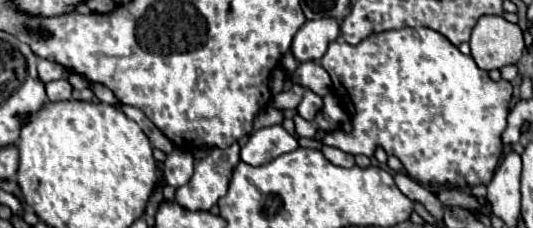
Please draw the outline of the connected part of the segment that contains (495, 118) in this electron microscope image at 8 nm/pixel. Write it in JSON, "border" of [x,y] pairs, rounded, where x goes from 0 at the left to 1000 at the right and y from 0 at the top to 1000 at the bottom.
{"border":[[[743,127],[687,162],[672,197],[619,189],[612,241],[604,250],[604,294],[619,320],[627,355],[642,373],[653,408],[664,504],[660,575],[623,575],[612,583],[604,627],[634,645],[660,680],[698,689],[709,645],[728,680],[743,680],[762,759],[784,785],[792,811],[852,811],[852,820],[889,820],[916,811],[934,706],[942,689],[942,583],[949,566],[949,504],[957,478],[961,373],[949,346],[923,355],[908,303],[897,303],[882,241],[859,224],[814,127]]]}

